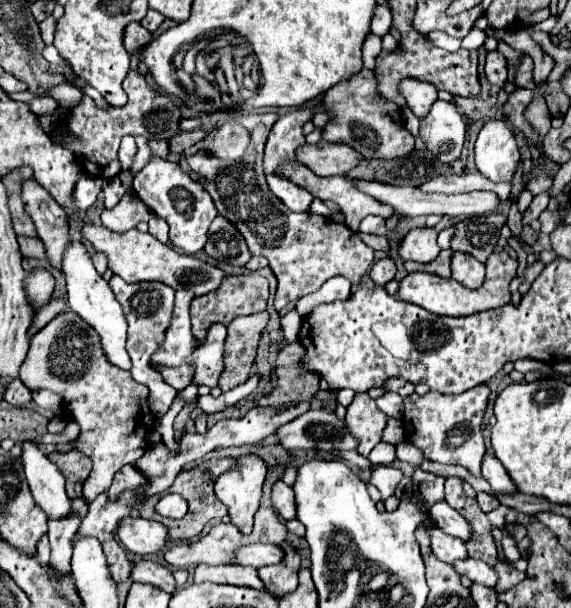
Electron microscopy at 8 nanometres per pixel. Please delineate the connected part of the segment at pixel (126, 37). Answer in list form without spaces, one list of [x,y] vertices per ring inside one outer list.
[[[129,23],[127,27],[125,27],[125,31],[123,31],[123,45],[125,45],[125,49],[133,55],[133,53],[137,53],[139,49],[141,49],[141,45],[145,45],[145,43],[149,43],[149,39],[151,39],[153,35],[145,29],[145,27],[141,27],[141,23]]]

